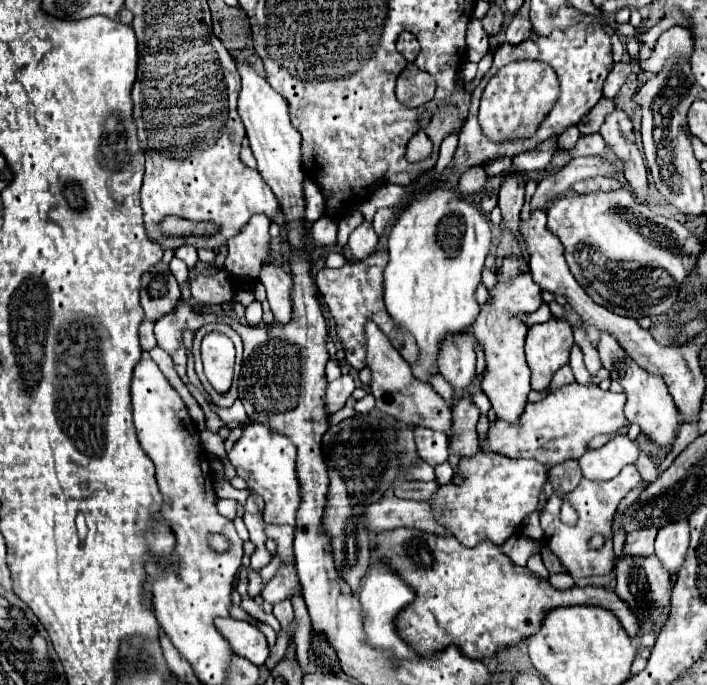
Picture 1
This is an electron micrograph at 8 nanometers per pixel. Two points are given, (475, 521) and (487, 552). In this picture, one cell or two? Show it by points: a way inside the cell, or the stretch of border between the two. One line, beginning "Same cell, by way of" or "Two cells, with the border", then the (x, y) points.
Two cells, with the border (451, 535), (455, 536), (467, 547), (476, 547), (481, 541), (486, 540), (500, 546)

